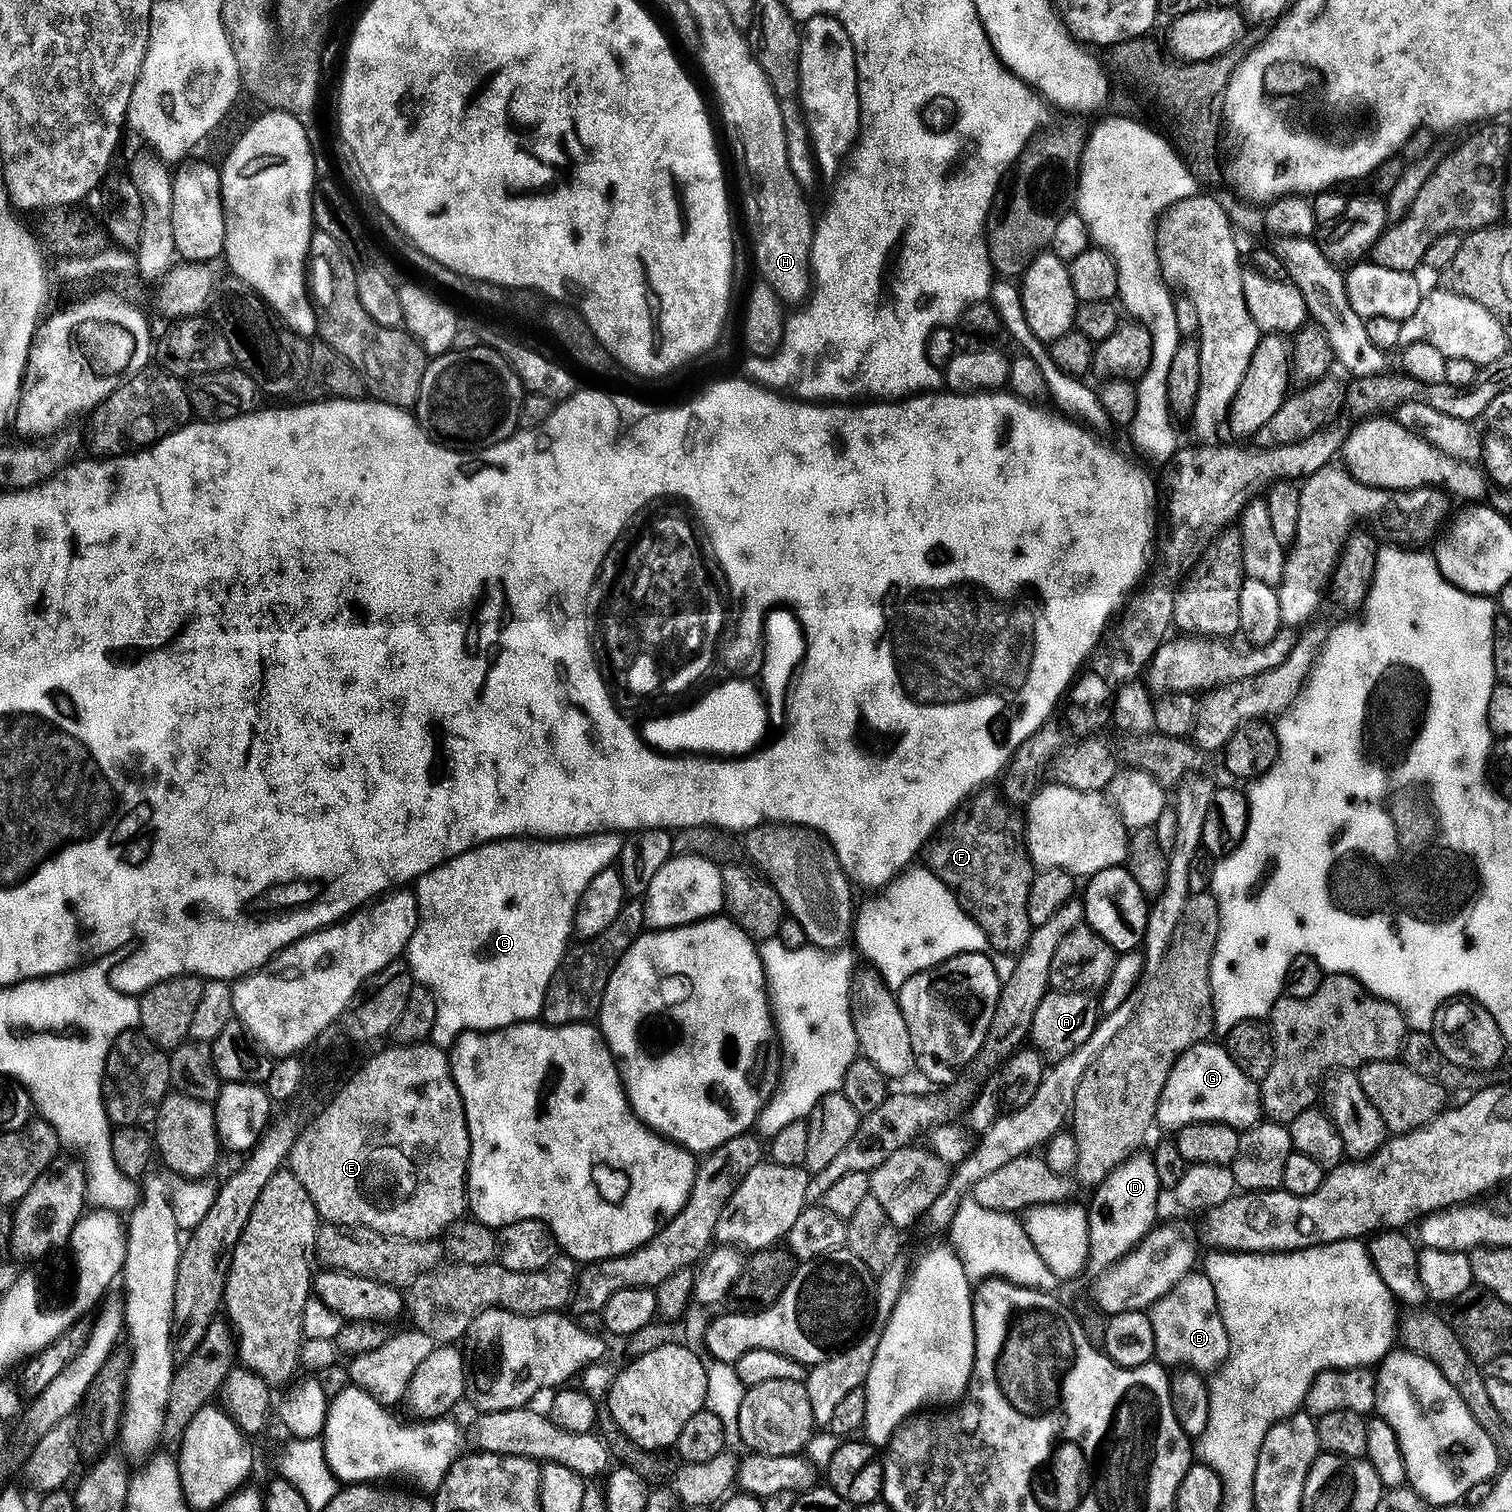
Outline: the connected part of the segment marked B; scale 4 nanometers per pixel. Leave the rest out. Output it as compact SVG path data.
M1193 1274L1182 1281L1171 1292L1165 1292L1150 1309L1152 1325L1154 1326L1154 1342L1156 1343L1156 1360L1168 1368L1176 1370L1191 1370L1193 1373L1219 1373L1227 1364L1232 1354L1230 1334L1222 1322L1222 1314L1218 1306L1218 1298L1214 1294L1214 1286L1207 1274Z

